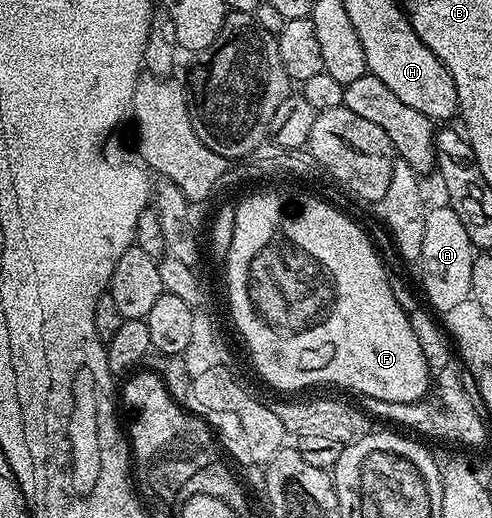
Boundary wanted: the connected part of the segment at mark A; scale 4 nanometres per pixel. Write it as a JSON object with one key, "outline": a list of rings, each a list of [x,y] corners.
{"outline":[[[447,204],[433,205],[426,216],[426,232],[422,235],[422,252],[418,263],[420,282],[424,285],[423,297],[433,311],[456,312],[463,307],[460,305],[464,301],[469,301],[476,256],[470,235],[462,225],[462,220],[458,220],[458,212],[454,212]]]}

